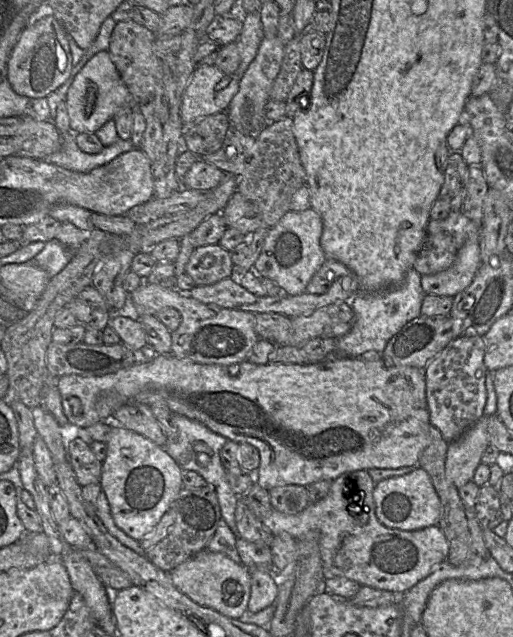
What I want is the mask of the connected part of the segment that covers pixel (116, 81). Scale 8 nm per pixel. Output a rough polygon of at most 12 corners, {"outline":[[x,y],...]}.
{"outline":[[108,51],[66,94],[70,130],[95,133],[133,96]]}

